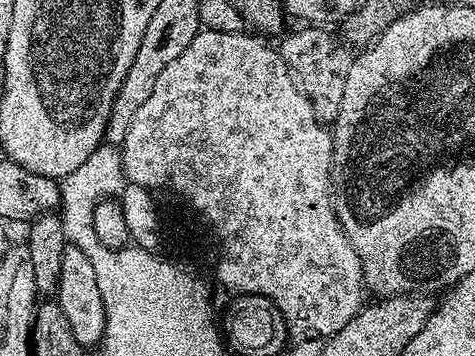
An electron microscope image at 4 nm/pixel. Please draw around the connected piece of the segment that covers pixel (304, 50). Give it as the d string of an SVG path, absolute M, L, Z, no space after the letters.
M304 24L299 27L293 34L288 34L281 40L278 45L278 53L286 65L288 72L296 79L299 87L310 100L310 104L314 108L316 117L325 124L331 124L336 121L338 116L338 108L342 104L342 91L346 89L346 76L352 67L353 51L339 37L336 38L332 34L327 34L327 29L321 28L316 24Z

